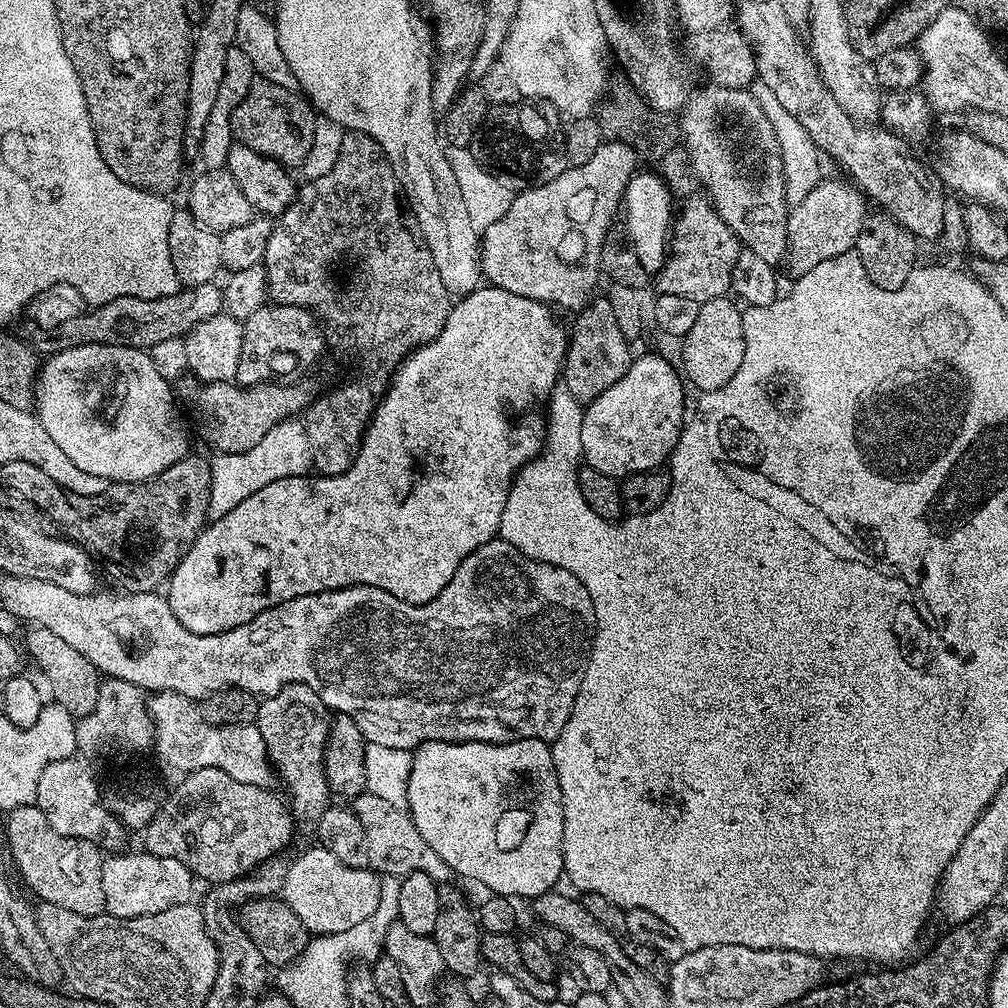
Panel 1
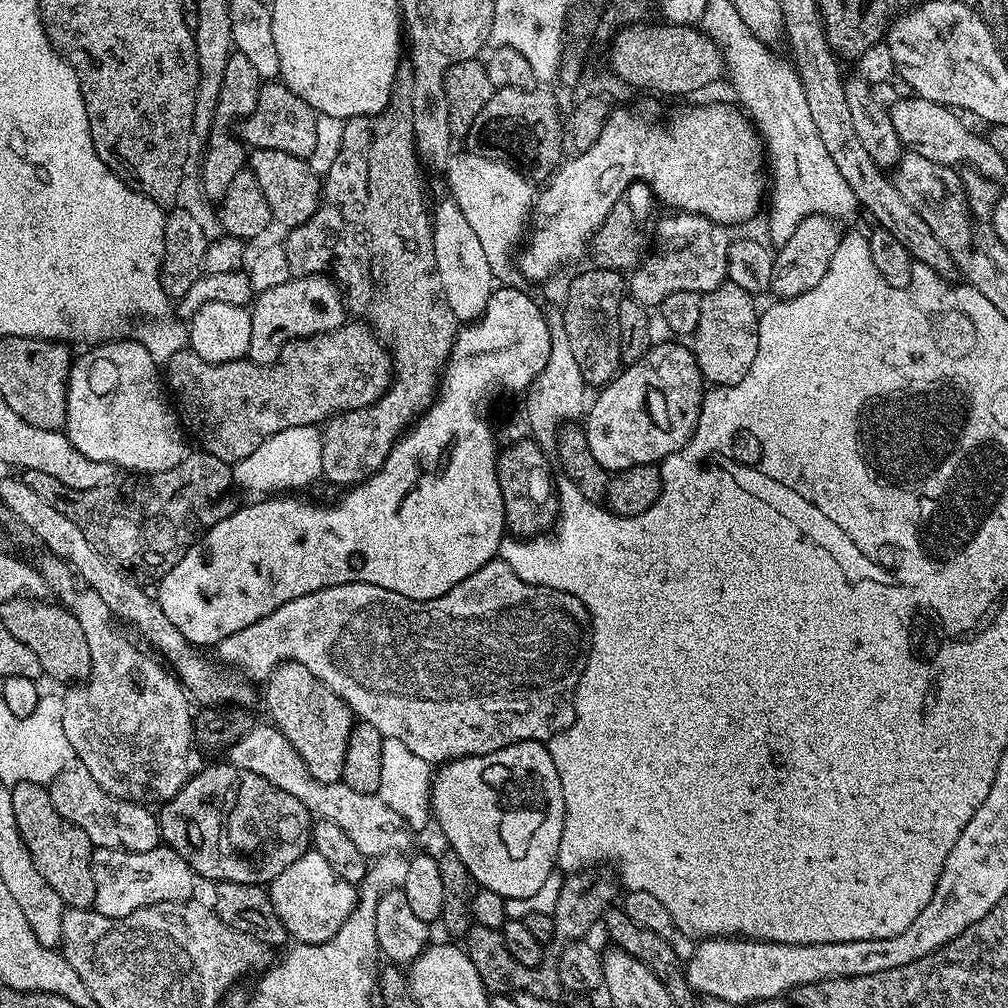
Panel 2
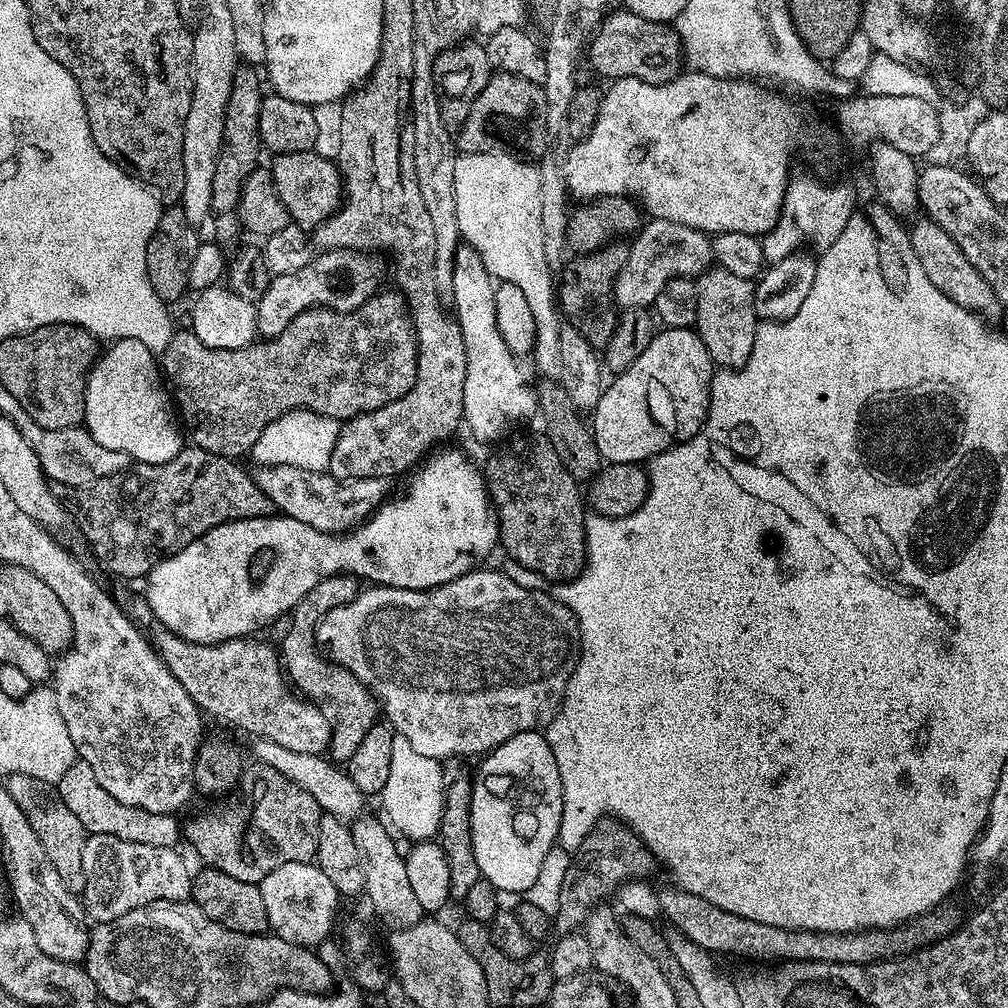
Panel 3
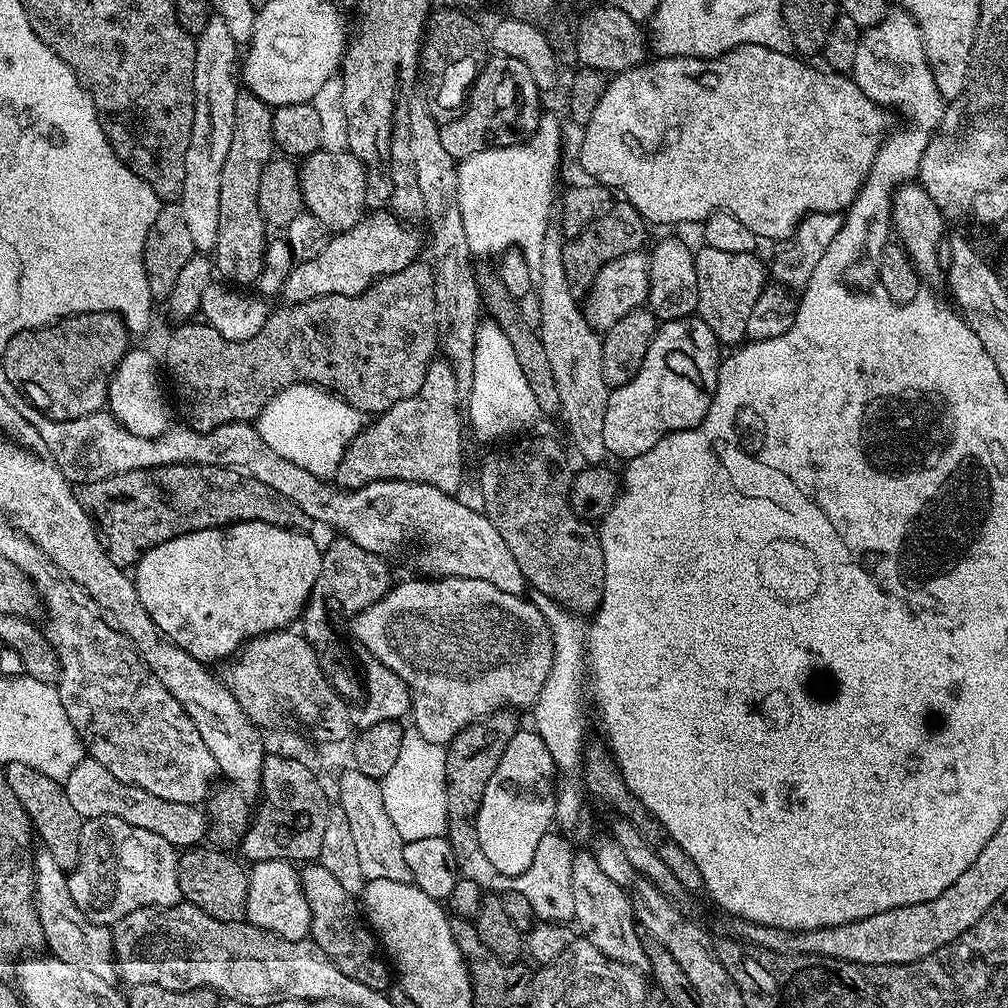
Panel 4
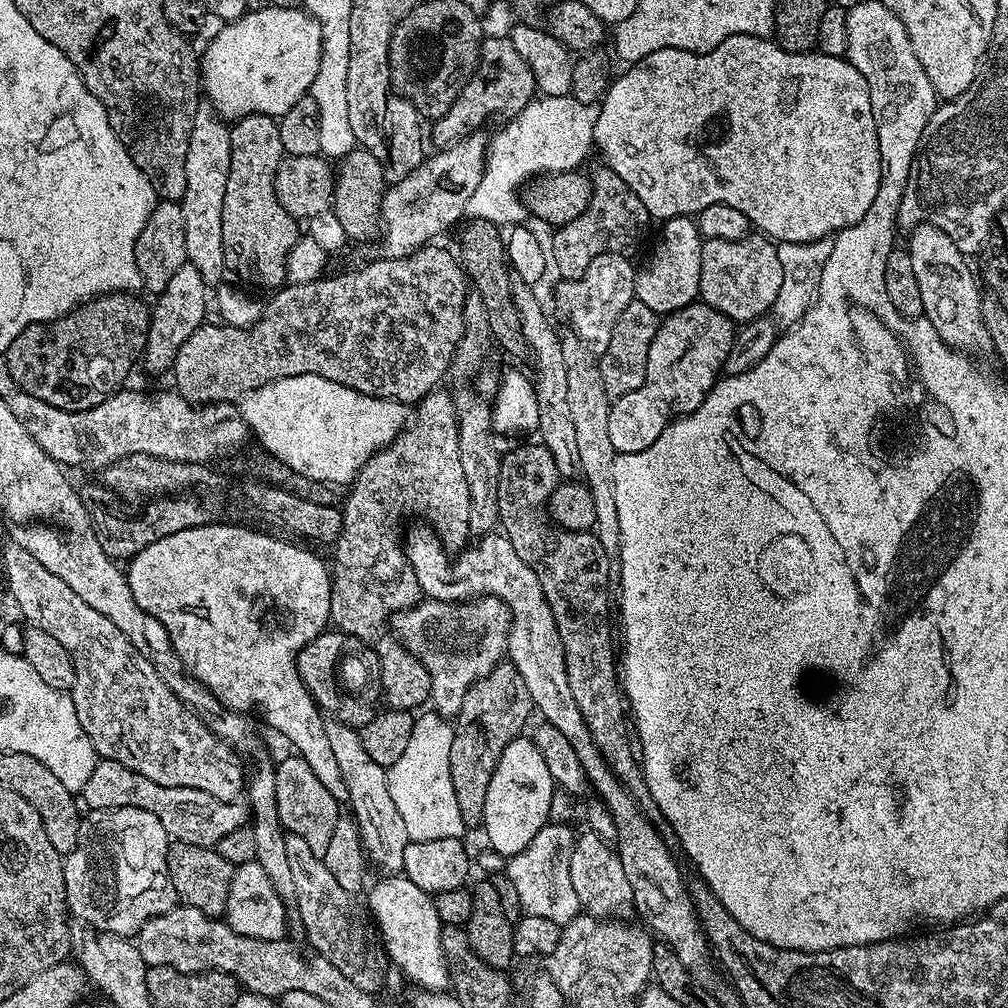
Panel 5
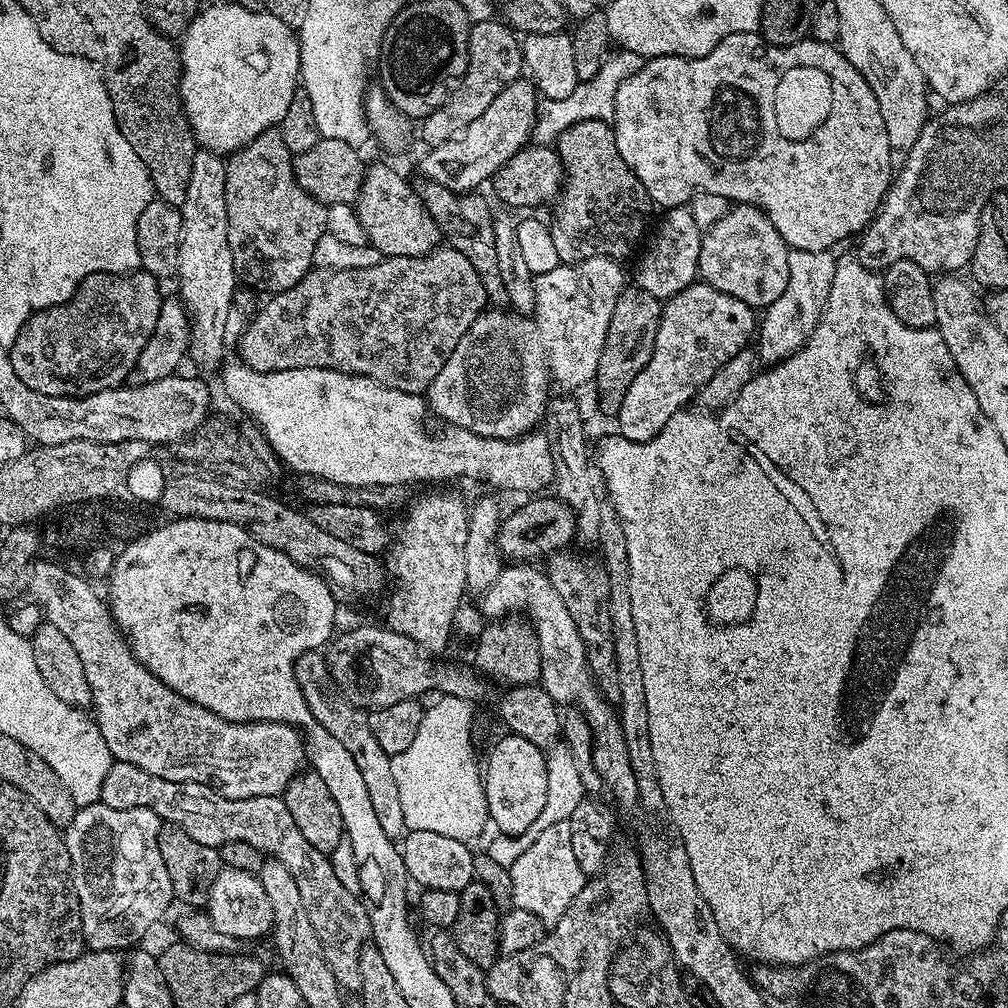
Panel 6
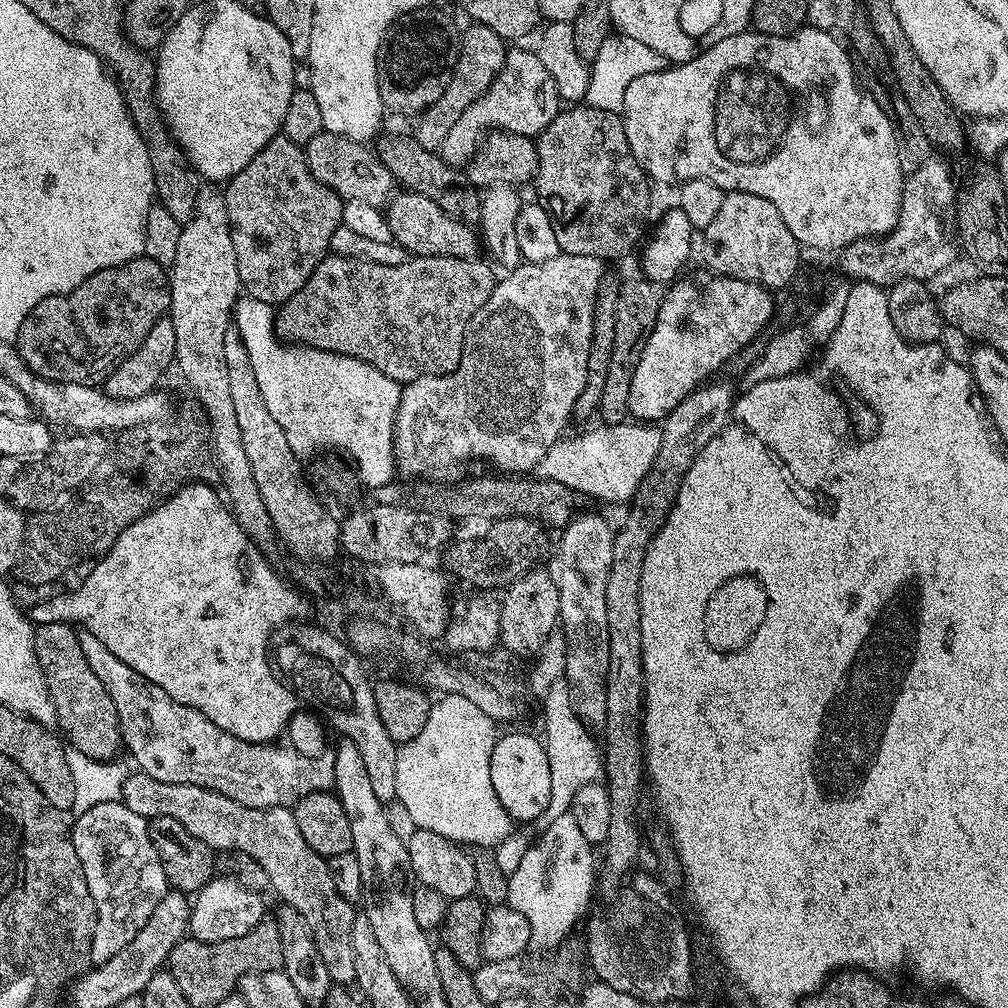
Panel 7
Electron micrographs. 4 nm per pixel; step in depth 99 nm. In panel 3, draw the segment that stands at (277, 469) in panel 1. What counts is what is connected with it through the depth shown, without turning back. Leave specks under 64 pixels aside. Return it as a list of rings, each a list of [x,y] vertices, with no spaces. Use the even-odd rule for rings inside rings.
[[[299,408],[296,412],[287,412],[282,418],[270,422],[266,430],[262,430],[258,442],[250,453],[251,459],[256,459],[255,463],[260,466],[277,464],[278,466],[296,466],[302,470],[314,470],[315,472],[325,471],[330,462],[330,454],[334,450],[334,442],[340,433],[340,426],[341,421],[317,412],[308,412],[305,408]]]

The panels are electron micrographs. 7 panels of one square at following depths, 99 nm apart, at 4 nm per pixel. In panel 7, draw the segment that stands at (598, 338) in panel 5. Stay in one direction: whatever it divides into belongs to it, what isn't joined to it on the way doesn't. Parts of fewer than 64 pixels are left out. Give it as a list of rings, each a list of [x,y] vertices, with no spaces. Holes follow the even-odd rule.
[[[563,254],[550,258],[550,262],[534,262],[529,264],[521,262],[519,266],[511,269],[508,276],[499,281],[496,289],[486,298],[486,302],[470,318],[468,329],[464,335],[464,349],[462,362],[453,372],[444,376],[423,376],[417,380],[403,385],[400,390],[398,414],[394,422],[394,454],[396,455],[396,471],[402,477],[412,476],[421,481],[447,481],[455,477],[460,464],[467,460],[485,460],[493,464],[504,474],[528,474],[539,465],[541,458],[550,450],[550,446],[561,439],[568,419],[573,419],[578,402],[578,394],[582,394],[582,386],[586,386],[586,374],[590,362],[590,342],[594,334],[594,310],[596,309],[596,296],[600,293],[600,282],[606,275],[605,261],[589,256],[565,256]]]

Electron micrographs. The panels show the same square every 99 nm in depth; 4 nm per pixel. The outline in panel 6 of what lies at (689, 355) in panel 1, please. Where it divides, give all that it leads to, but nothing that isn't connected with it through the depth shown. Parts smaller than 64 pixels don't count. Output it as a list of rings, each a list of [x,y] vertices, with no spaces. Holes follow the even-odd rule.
[[[737,204],[729,207],[722,222],[701,235],[698,276],[714,290],[722,290],[722,294],[730,294],[730,298],[738,298],[738,302],[746,302],[751,308],[766,310],[786,290],[790,278],[789,251],[782,234],[774,230],[774,222],[761,208]]]

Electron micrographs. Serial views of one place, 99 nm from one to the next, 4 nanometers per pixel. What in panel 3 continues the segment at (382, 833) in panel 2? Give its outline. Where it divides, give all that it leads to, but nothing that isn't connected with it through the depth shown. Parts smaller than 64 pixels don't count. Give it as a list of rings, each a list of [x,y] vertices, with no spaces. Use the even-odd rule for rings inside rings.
[[[257,739],[253,744],[256,744],[252,748],[253,754],[256,755],[255,759],[259,763],[278,770],[278,774],[290,778],[290,782],[302,786],[302,790],[306,790],[306,794],[310,794],[314,798],[314,802],[318,802],[321,813],[337,816],[339,820],[351,822],[365,811],[366,797],[364,793],[358,790],[358,786],[354,786],[354,782],[343,767],[332,763],[323,755],[286,750],[286,746],[279,744],[276,739]]]

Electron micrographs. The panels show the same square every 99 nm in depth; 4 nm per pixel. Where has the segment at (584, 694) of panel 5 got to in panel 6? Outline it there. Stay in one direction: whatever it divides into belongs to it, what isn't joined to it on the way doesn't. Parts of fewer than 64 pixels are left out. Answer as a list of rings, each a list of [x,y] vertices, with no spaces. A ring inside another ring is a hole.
[[[561,550],[553,552],[547,557],[546,575],[554,590],[558,592],[558,598],[562,598],[563,605],[570,612],[570,618],[574,620],[574,626],[578,628],[578,634],[584,643],[584,650],[588,654],[588,667],[593,673],[611,673],[614,668],[614,642],[612,641],[612,623],[606,615],[606,601],[608,599],[608,575],[603,563],[599,559],[591,560],[588,556],[579,556],[573,550]]]

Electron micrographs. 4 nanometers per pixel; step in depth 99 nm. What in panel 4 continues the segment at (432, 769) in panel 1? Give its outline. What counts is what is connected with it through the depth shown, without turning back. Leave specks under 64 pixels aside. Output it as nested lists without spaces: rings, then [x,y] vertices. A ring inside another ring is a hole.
[[[517,730],[514,738],[510,738],[510,746],[502,754],[502,762],[490,774],[490,782],[486,782],[486,794],[482,794],[482,806],[476,815],[478,826],[479,855],[488,859],[488,864],[505,878],[522,874],[526,866],[534,858],[534,849],[542,836],[550,832],[556,818],[556,793],[558,791],[558,769],[554,758],[550,758],[550,750],[546,750],[546,742],[539,731],[524,732]]]

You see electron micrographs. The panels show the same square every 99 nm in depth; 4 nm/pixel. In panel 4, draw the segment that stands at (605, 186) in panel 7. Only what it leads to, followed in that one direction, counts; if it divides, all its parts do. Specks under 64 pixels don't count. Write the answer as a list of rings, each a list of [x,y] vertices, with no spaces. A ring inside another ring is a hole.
[[[627,202],[619,203],[605,208],[580,234],[564,241],[562,267],[566,269],[566,282],[570,282],[573,292],[577,294],[587,293],[602,266],[631,252],[641,251],[645,247],[643,244],[650,231],[649,225],[644,217],[638,214],[634,205]]]

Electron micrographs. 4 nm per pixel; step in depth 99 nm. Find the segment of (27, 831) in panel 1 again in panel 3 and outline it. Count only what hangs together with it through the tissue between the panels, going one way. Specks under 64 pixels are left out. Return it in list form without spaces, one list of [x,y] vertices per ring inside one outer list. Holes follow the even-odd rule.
[[[10,774],[3,781],[10,798],[18,802],[18,810],[26,814],[30,826],[34,826],[34,834],[38,834],[38,842],[42,842],[42,850],[46,850],[46,858],[54,870],[58,870],[58,878],[66,882],[71,892],[83,893],[86,886],[86,874],[82,870],[82,850],[86,833],[82,822],[66,806],[66,802],[60,800],[60,793],[55,787],[42,778],[30,778],[30,774]]]

